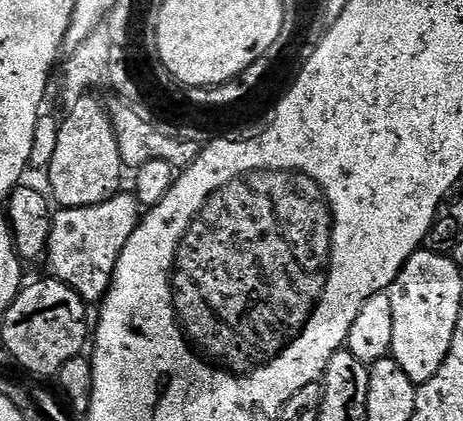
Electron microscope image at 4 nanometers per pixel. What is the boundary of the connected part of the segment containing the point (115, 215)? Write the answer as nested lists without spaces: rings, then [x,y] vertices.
[[[118,192],[103,204],[95,204],[87,208],[61,208],[53,214],[53,223],[49,233],[49,246],[45,250],[44,265],[49,265],[48,273],[59,282],[65,282],[77,293],[86,304],[97,304],[104,299],[105,293],[113,283],[115,264],[119,264],[119,256],[131,240],[131,232],[135,232],[138,222],[143,217],[143,207],[132,193]]]

